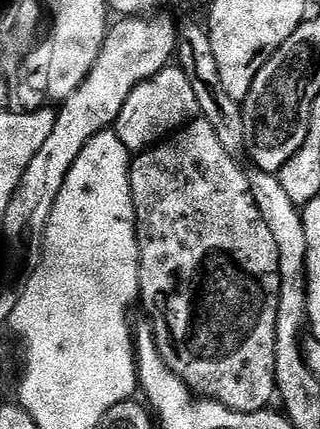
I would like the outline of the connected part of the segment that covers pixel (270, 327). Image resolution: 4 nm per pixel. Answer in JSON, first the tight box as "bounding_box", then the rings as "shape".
{"bounding_box":[130,119,280,413],"shape":[[[195,119],[183,125],[177,133],[161,140],[148,149],[143,149],[130,162],[130,190],[134,204],[134,222],[138,228],[138,250],[140,251],[140,305],[146,308],[148,324],[154,330],[158,354],[164,363],[179,377],[190,392],[202,399],[219,401],[224,407],[237,413],[261,413],[271,408],[270,400],[275,400],[276,383],[276,303],[280,299],[280,271],[276,255],[276,239],[268,231],[268,223],[260,216],[260,207],[252,199],[250,178],[247,170],[238,166],[239,162],[216,139],[212,123],[205,119]]]}

